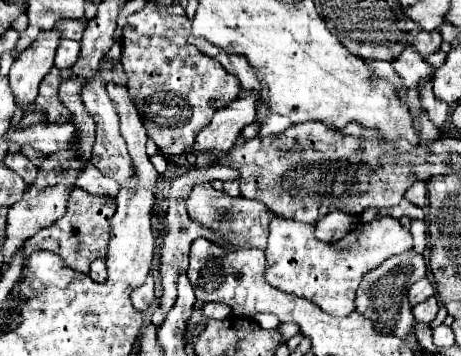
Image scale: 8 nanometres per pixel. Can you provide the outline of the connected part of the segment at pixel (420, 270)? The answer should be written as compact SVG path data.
M410 251L410 255L396 255L394 259L386 259L386 263L368 271L368 275L362 279L356 291L356 311L362 317L366 317L376 331L384 335L396 333L396 337L406 339L412 327L416 325L408 303L408 289L424 275L426 275L426 263L424 257L418 255L416 251Z

